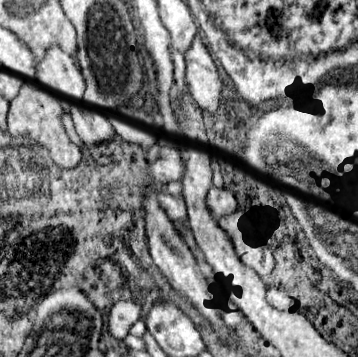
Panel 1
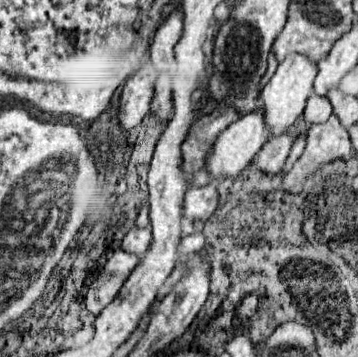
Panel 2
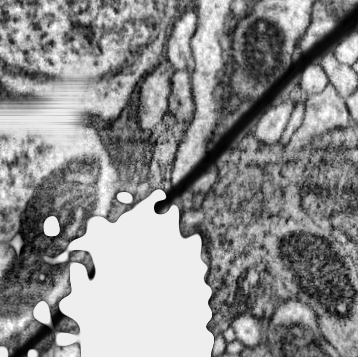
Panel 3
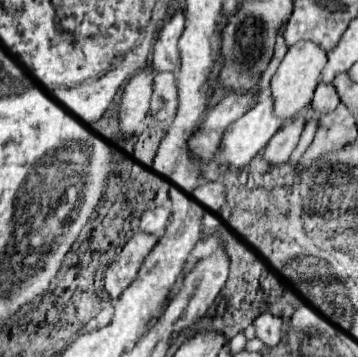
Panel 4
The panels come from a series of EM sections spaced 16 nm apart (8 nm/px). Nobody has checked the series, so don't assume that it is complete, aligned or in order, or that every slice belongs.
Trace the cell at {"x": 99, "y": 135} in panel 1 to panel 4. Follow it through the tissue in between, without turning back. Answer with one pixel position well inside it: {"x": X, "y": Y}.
{"x": 280, "y": 150}

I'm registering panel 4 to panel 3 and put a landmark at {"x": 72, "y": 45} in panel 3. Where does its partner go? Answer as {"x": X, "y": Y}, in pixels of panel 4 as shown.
{"x": 56, "y": 51}

